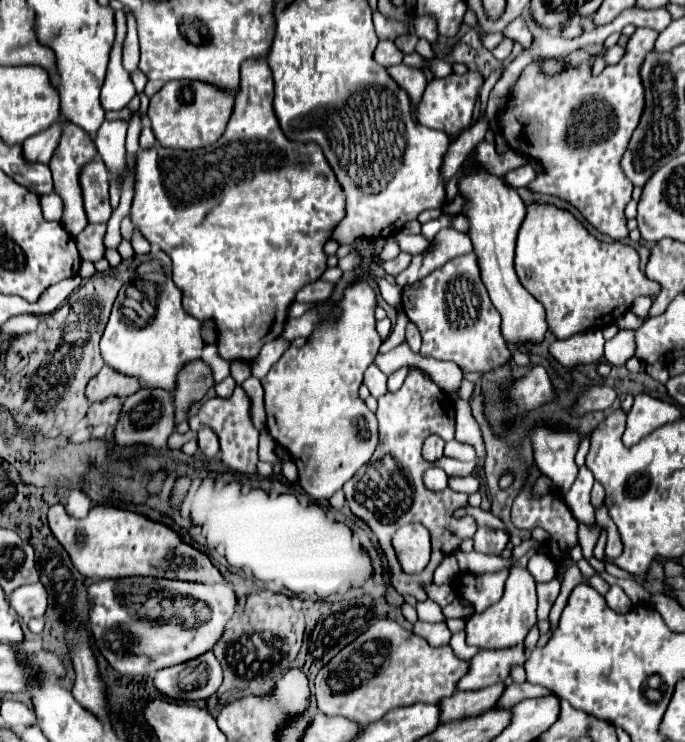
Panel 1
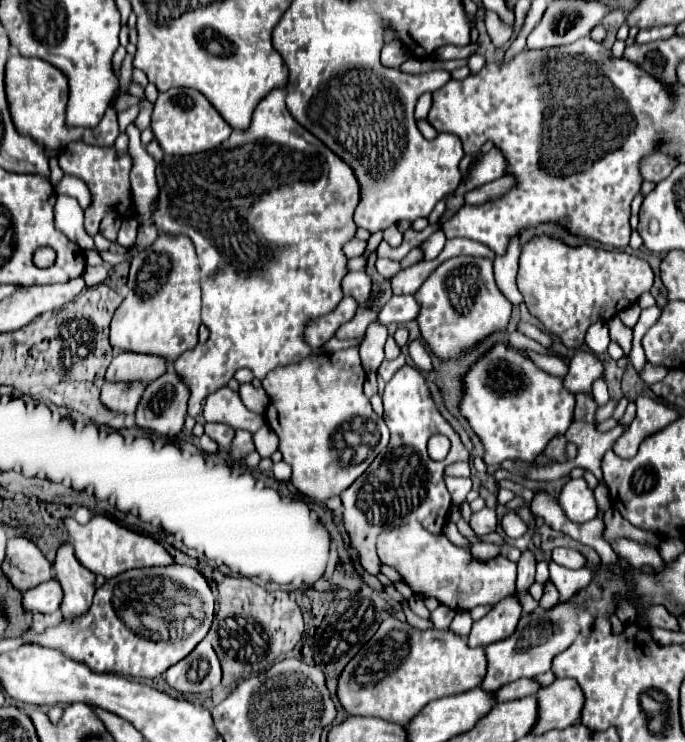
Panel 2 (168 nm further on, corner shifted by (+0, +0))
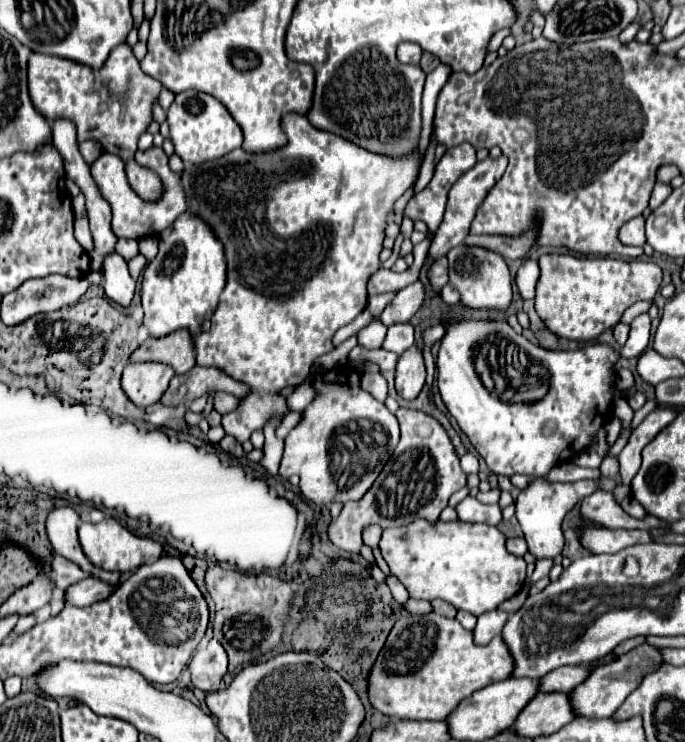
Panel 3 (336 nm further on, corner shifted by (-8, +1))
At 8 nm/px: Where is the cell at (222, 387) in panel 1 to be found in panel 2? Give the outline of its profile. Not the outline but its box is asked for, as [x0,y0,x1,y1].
[203,386,263,434]

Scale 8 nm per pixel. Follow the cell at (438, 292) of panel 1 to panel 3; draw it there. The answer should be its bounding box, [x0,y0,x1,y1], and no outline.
[447,245,513,311]

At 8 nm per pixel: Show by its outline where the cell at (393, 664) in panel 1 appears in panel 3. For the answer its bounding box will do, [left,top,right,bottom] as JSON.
[367,613,513,721]

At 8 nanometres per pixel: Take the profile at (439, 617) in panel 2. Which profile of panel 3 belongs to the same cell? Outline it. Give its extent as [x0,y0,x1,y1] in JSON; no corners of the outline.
[405,599,433,615]

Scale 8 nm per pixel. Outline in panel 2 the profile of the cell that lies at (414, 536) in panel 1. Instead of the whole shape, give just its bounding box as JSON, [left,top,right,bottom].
[377,522,515,610]

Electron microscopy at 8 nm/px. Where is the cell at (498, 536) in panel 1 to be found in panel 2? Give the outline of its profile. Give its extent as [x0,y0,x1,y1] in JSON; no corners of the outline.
[469,508,497,534]

